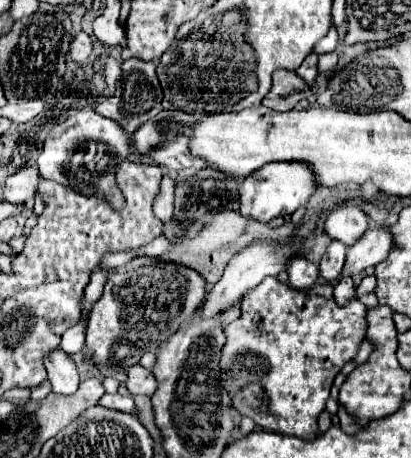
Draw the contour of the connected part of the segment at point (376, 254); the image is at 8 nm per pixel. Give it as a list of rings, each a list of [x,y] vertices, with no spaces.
[[[387,227],[381,229],[369,229],[365,235],[347,249],[347,259],[343,265],[341,275],[359,275],[367,267],[375,267],[389,255],[389,249],[393,245],[393,235]]]

